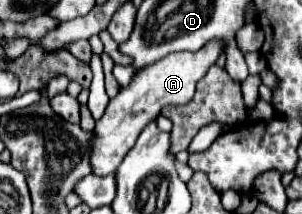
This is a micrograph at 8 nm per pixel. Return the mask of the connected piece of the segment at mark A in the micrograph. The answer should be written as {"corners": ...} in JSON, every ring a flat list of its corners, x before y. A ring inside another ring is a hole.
{"corners":[[210,41,196,53,190,53,190,51,170,53,158,63,142,69,128,87,124,87,116,97,112,97,106,107,106,113,102,115,100,121,96,121,96,127,94,127,92,173,112,175,114,169,118,169,118,165,122,163,124,155,136,143,142,129,150,121,154,121,164,107,186,105,194,97,196,83,206,75,206,71,210,69,210,65,214,65,220,53,222,53,220,41]]}

